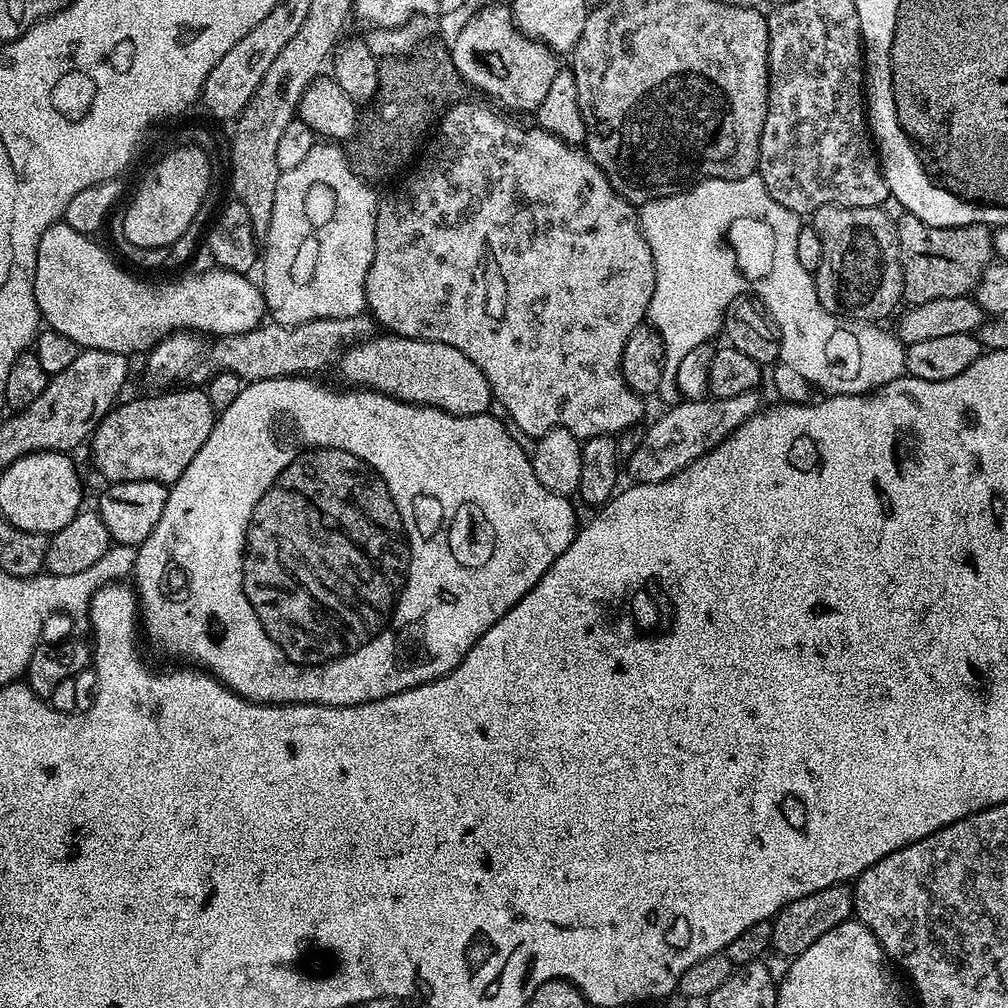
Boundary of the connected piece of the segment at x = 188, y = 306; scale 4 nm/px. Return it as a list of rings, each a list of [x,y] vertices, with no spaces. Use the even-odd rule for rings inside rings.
[[[51,224],[46,234],[40,236],[34,270],[34,298],[38,302],[41,321],[47,327],[58,330],[58,334],[66,334],[66,338],[79,344],[81,349],[144,354],[173,332],[213,332],[213,337],[219,338],[259,328],[265,319],[266,309],[261,285],[257,281],[255,284],[254,281],[248,280],[252,278],[245,273],[212,266],[209,267],[209,272],[200,272],[197,276],[184,276],[173,284],[151,288],[150,285],[135,280],[130,273],[123,272],[92,240],[95,239],[91,235],[76,232],[69,224]]]

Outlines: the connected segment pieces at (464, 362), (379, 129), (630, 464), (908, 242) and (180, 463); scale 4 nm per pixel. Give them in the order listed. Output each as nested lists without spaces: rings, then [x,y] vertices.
[[[373,334],[367,340],[361,340],[346,349],[340,355],[338,369],[340,376],[345,380],[345,385],[355,386],[360,390],[385,392],[386,395],[396,400],[404,400],[407,404],[425,404],[452,416],[482,416],[493,407],[490,382],[486,382],[486,374],[462,354],[462,350],[454,350],[454,346],[446,346],[442,342],[430,342],[418,338],[393,336],[391,334]]]
[[[421,47],[407,58],[389,56],[379,61],[376,96],[365,111],[369,112],[365,116],[363,113],[355,136],[346,144],[348,164],[363,180],[377,182],[390,179],[395,172],[403,173],[413,163],[433,125],[453,104],[469,95],[470,89],[458,74],[451,51],[447,47],[428,47]]]
[[[747,392],[725,400],[681,399],[680,404],[674,405],[669,412],[662,413],[652,425],[644,428],[642,446],[638,446],[638,450],[626,460],[626,476],[629,476],[629,481],[653,484],[669,480],[690,466],[690,462],[702,458],[702,454],[728,439],[728,435],[738,430],[742,422],[751,418],[761,407],[758,397],[756,392]]]
[[[907,214],[895,221],[895,225],[900,247],[900,261],[902,262],[902,278],[904,279],[903,299],[909,305],[934,302],[936,298],[958,298],[975,293],[982,274],[988,265],[993,263],[993,229],[989,225],[975,224],[974,226],[943,228],[942,226],[930,226],[926,222],[922,222],[922,218]]]
[[[184,388],[181,392],[164,390],[161,396],[144,396],[141,400],[128,400],[117,403],[111,412],[102,418],[100,425],[90,437],[92,444],[92,460],[96,468],[105,476],[105,481],[121,484],[122,482],[158,482],[173,485],[194,462],[194,454],[202,450],[202,442],[210,438],[210,430],[216,425],[218,413],[210,406],[207,391],[196,388]]]

